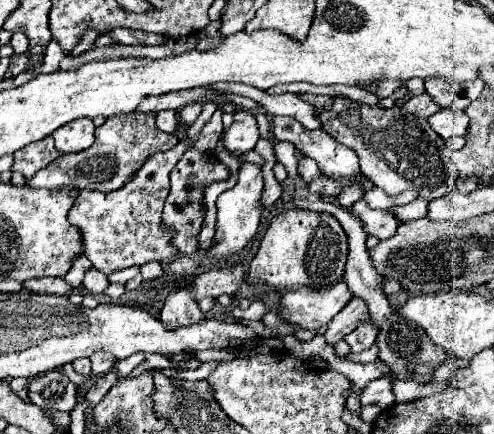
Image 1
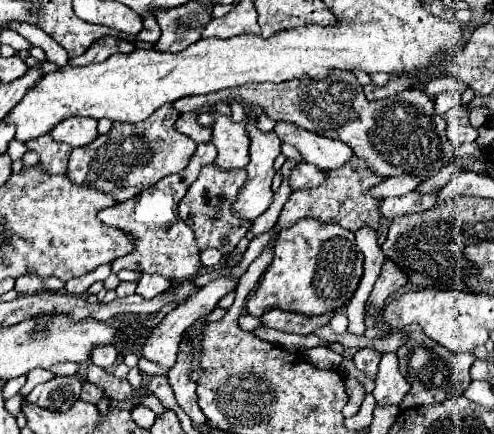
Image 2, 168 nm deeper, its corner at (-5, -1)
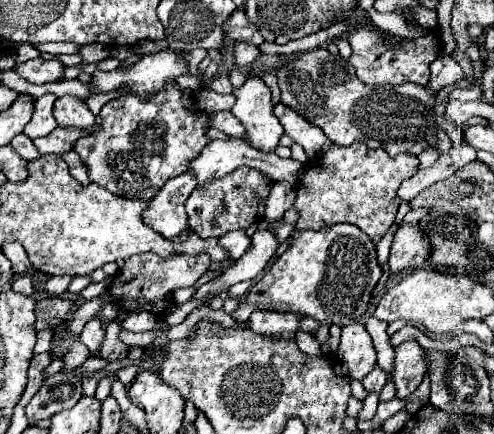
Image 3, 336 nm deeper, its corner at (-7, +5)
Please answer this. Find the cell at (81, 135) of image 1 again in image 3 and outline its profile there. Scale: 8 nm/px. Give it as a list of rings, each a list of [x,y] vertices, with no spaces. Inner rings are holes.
[[[63,96],[55,100],[53,106],[53,116],[59,126],[63,128],[93,128],[95,126],[95,116],[87,108],[87,104],[75,96]]]

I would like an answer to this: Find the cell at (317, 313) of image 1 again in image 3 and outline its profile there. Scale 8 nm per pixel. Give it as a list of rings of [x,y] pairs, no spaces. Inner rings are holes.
[[[259,310],[251,314],[249,322],[251,322],[253,332],[265,334],[265,336],[277,336],[277,338],[295,338],[301,316],[293,312]]]

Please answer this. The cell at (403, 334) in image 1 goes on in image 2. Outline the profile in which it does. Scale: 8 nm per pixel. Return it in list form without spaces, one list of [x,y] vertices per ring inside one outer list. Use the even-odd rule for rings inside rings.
[[[409,326],[407,328],[411,334],[407,342],[397,350],[397,356],[401,358],[401,374],[405,374],[407,382],[411,384],[409,394],[401,402],[403,408],[411,406],[425,406],[425,404],[439,404],[445,402],[447,398],[457,398],[465,396],[467,386],[471,384],[469,370],[475,362],[475,356],[469,352],[451,352],[421,334],[419,326]]]

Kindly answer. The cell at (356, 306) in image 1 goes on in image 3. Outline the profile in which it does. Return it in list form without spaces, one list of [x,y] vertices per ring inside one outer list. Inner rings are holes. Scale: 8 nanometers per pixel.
[[[405,224],[395,232],[393,244],[391,244],[391,256],[389,256],[389,270],[391,274],[413,270],[425,264],[429,258],[429,244],[415,224]]]

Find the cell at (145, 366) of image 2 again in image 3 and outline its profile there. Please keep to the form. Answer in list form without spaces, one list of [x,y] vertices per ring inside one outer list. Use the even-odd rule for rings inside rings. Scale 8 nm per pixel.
[[[113,372],[111,374],[109,374],[109,376],[101,379],[97,385],[97,389],[96,389],[96,393],[95,393],[95,397],[103,402],[105,400],[105,398],[107,398],[107,396],[109,396],[110,392],[111,392],[111,385],[113,380],[115,380],[117,378],[116,373]]]

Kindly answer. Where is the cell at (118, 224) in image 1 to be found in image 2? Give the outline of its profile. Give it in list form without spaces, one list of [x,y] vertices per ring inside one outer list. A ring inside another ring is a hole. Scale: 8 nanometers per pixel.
[[[197,144],[197,152],[193,154],[189,166],[181,170],[181,174],[171,174],[169,178],[163,178],[157,182],[157,186],[151,186],[151,190],[145,190],[145,194],[139,194],[137,198],[117,204],[113,208],[101,210],[99,218],[107,226],[115,226],[125,230],[127,234],[133,234],[135,238],[135,250],[133,254],[125,258],[117,258],[111,266],[113,272],[119,272],[123,268],[127,270],[137,270],[145,274],[161,274],[163,278],[171,282],[183,282],[187,278],[193,278],[201,268],[201,258],[199,258],[199,248],[193,238],[193,230],[179,218],[177,206],[187,194],[189,186],[197,180],[199,172],[203,166],[211,164],[217,156],[215,146],[209,144]]]

